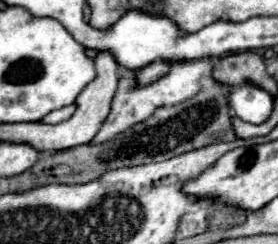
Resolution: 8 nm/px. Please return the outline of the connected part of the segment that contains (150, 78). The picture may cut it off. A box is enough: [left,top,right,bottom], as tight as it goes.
[134,61,170,87]

